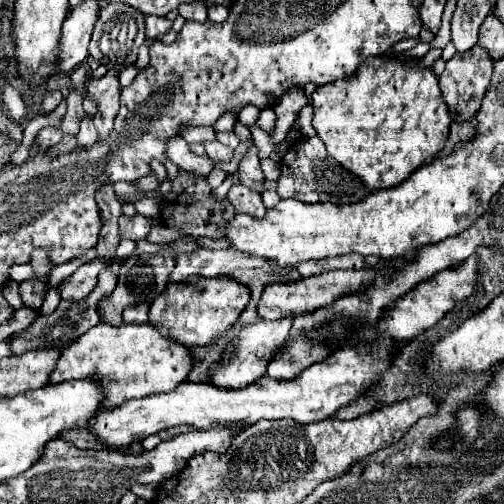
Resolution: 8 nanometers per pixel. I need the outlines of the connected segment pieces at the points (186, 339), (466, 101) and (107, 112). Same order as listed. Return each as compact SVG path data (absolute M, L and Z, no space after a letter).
M198 276L198 280L188 280L186 284L166 284L166 288L154 298L148 318L162 336L180 342L186 348L210 346L236 324L240 312L248 306L248 300L248 288L238 284L236 280L230 280L228 276Z
M478 44L470 52L446 62L446 70L440 76L440 88L444 92L444 100L450 108L450 116L454 122L466 122L478 112L480 102L482 102L486 88L490 84L492 64L494 64L494 60L490 58L490 54L484 48L480 48Z
M110 72L104 78L92 78L86 86L86 96L96 102L98 112L94 116L94 126L98 130L98 140L108 136L118 114L118 96L120 96L120 82L118 72Z

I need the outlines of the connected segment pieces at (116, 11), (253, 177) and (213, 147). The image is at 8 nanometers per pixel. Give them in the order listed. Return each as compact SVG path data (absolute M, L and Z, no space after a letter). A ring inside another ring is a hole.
M110 2L110 4L106 4L102 8L102 12L100 12L100 18L98 18L96 26L94 26L92 40L94 42L92 42L92 48L90 48L90 56L94 60L98 60L108 70L118 70L118 72L124 70L126 66L130 66L130 64L136 62L138 48L146 40L142 12L138 12L130 4L122 4L122 2Z
M252 144L252 146L248 148L248 152L242 156L236 174L238 174L238 178L240 178L240 182L242 182L244 186L248 186L250 190L260 192L262 182L264 182L264 174L262 174L262 170L260 170L260 158L258 158L258 150L256 150L254 144Z
M206 142L204 148L206 148L208 158L214 160L214 162L230 162L232 156L234 156L234 152L228 146L220 144L220 142Z

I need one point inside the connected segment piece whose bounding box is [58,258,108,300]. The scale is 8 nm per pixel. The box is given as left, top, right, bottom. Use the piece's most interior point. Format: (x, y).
(76, 287)

